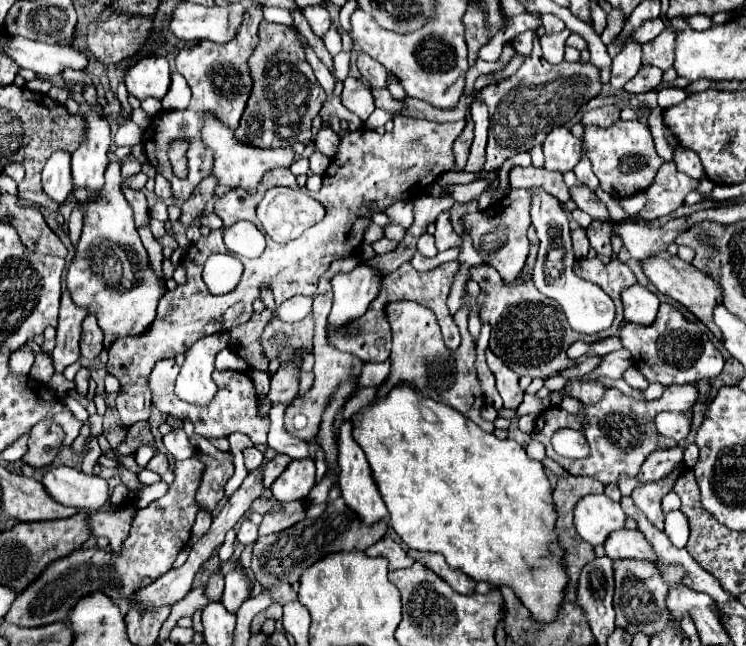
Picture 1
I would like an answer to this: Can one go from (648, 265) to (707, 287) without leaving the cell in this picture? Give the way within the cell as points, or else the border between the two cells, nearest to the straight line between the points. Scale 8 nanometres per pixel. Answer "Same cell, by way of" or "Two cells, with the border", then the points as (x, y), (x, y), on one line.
Same cell, by way of (678, 281)

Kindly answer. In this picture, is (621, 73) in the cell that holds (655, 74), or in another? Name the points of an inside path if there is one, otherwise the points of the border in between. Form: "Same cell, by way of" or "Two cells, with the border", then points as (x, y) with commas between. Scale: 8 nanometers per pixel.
Two cells, with the border (623, 92), (627, 82), (637, 75), (642, 66)

